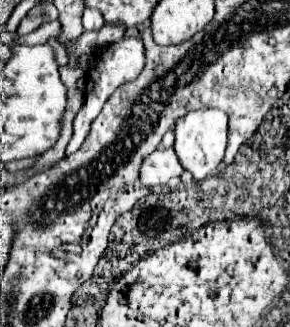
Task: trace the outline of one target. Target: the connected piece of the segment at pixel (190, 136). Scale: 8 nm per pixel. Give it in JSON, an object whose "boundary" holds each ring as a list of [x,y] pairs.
{"boundary":[[[196,110],[196,112],[188,112],[186,116],[176,120],[174,150],[176,150],[176,156],[182,164],[182,168],[188,170],[194,176],[194,180],[204,180],[222,162],[224,150],[226,150],[226,140],[228,140],[226,130],[228,130],[228,118],[226,118],[226,112],[222,112],[222,110]]]}

